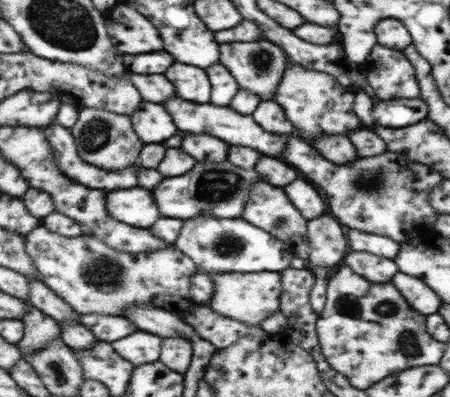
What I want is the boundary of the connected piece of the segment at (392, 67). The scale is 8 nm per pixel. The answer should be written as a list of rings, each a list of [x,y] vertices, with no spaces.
[[[376,43],[369,57],[367,57],[367,61],[363,63],[363,67],[367,70],[367,82],[380,100],[413,99],[420,94],[413,64],[407,59],[404,51]]]

